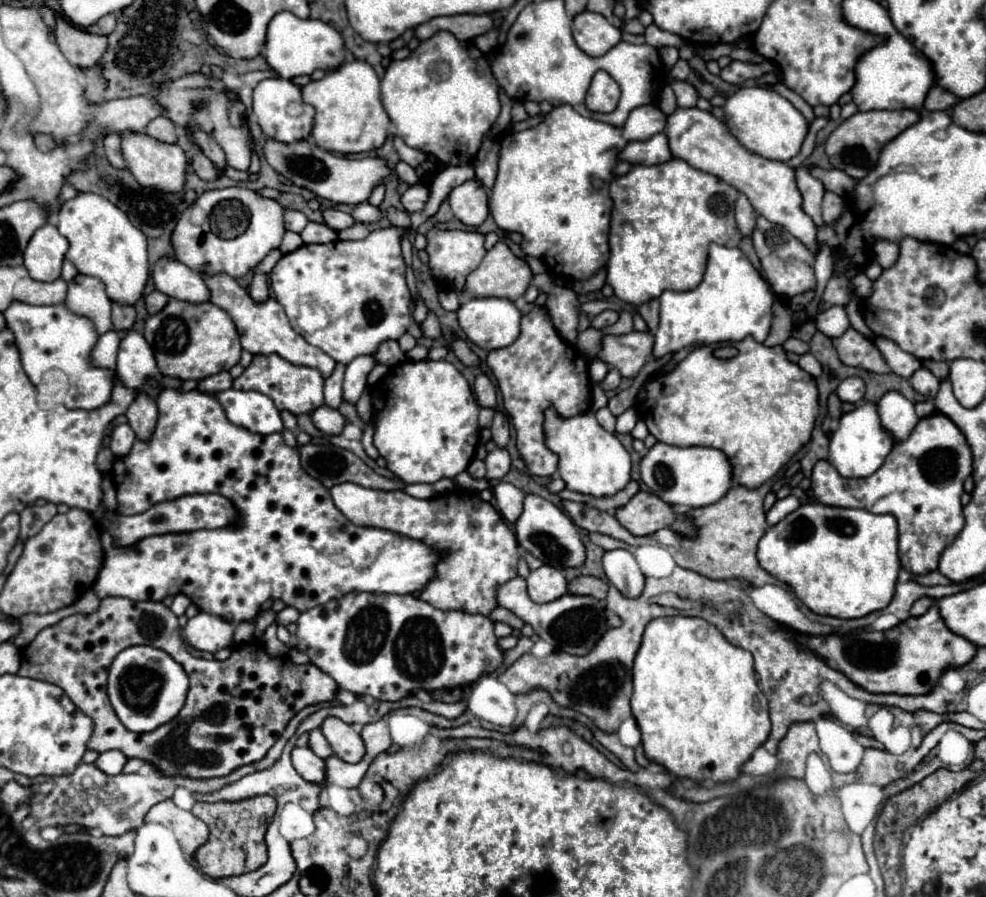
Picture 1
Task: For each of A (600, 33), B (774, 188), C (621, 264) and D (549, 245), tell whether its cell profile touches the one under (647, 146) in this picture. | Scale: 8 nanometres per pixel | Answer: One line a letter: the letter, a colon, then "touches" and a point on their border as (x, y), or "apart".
A: apart
B: touches (668, 143)
C: touches (652, 165)
D: touches (636, 140)

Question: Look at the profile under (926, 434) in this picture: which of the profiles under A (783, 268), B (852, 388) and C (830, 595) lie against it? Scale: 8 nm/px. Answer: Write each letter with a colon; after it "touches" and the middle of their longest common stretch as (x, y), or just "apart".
A: apart
B: apart
C: touches (872, 513)

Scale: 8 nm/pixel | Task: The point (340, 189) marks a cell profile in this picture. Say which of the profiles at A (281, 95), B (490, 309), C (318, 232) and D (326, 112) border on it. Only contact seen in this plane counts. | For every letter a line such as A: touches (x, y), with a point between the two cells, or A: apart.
A: touches (287, 141)
B: apart
C: apart
D: touches (326, 149)

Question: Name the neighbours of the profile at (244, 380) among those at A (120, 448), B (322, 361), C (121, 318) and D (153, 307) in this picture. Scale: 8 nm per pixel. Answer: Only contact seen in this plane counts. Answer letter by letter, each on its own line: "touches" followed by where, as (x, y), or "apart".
A: apart
B: touches (292, 363)
C: apart
D: apart

